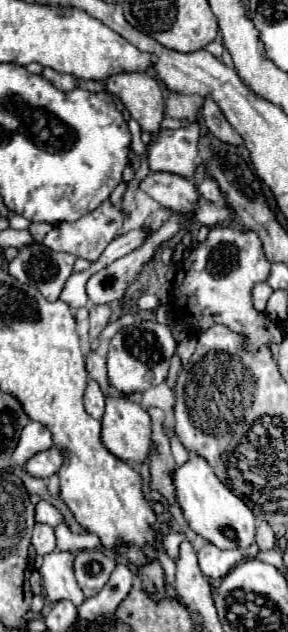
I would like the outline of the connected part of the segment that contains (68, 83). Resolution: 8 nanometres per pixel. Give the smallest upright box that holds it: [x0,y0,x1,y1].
[43,68,75,92]

